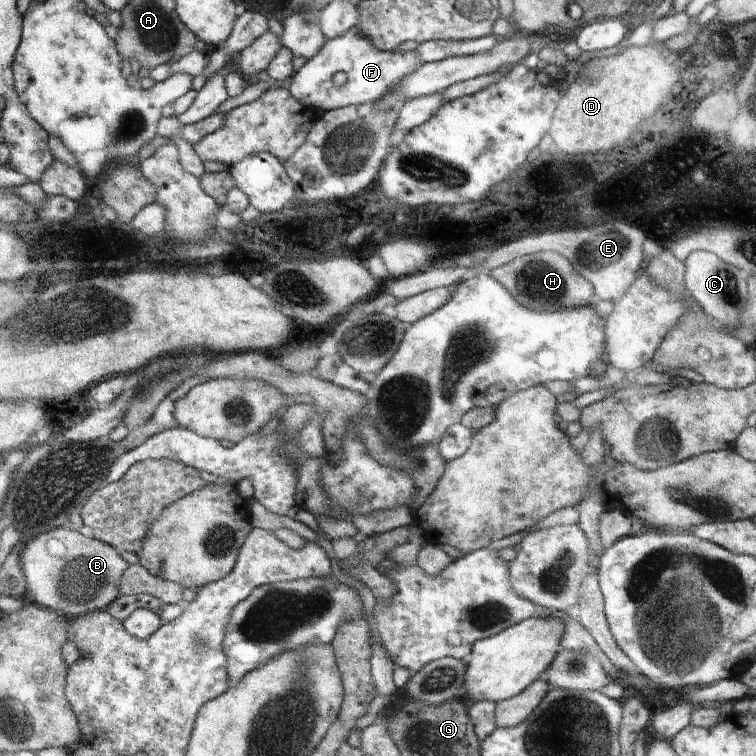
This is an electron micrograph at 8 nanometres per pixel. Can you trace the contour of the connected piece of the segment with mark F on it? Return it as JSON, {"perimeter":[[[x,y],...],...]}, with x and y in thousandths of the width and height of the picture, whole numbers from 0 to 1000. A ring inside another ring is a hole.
{"perimeter":[[[474,36],[463,37],[458,42],[429,56],[423,69],[389,95],[380,108],[384,124],[406,143],[415,143],[426,148],[455,143],[460,139],[495,136],[508,130],[526,108],[556,90],[561,82],[553,79],[553,71],[544,69],[503,67],[484,50]],[[455,95],[460,102],[454,114],[442,111],[442,98]]]}

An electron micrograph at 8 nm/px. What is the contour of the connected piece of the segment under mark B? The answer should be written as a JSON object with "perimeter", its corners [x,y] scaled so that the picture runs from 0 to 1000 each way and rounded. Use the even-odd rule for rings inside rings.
{"perimeter":[[[74,698],[69,704],[57,704],[46,710],[34,713],[32,728],[28,730],[26,741],[29,757],[34,767],[33,790],[42,794],[42,798],[53,800],[66,807],[77,807],[82,812],[111,812],[111,810],[135,808],[140,804],[153,788],[153,772],[159,765],[159,757],[164,754],[164,743],[156,735],[143,718],[135,720],[134,714],[122,714],[122,712],[111,712],[106,704],[95,704],[95,701],[82,701]],[[82,770],[87,770],[93,780],[82,780]]]}

